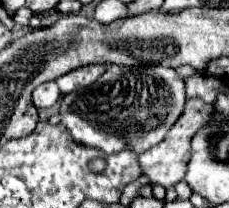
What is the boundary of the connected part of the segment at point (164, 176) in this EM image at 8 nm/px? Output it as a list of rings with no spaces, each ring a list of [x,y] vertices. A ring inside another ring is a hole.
[[[189,99],[187,105],[185,105],[185,111],[179,117],[179,121],[175,121],[175,125],[169,129],[167,137],[161,141],[161,145],[153,145],[151,149],[139,153],[141,171],[149,179],[151,185],[161,185],[161,187],[169,189],[169,187],[173,187],[175,183],[179,183],[183,179],[183,175],[187,171],[191,137],[197,133],[197,129],[201,129],[207,123],[211,113],[213,113],[213,105],[207,105],[201,99]]]

